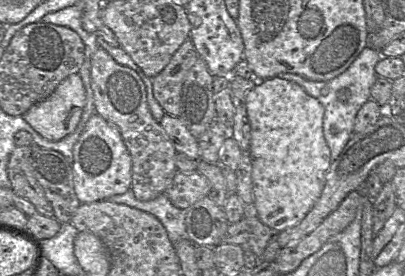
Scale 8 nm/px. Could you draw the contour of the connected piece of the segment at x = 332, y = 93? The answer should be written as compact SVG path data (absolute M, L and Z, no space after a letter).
M365 47L352 64L337 77L328 81L312 81L294 73L282 73L277 77L299 84L308 95L316 98L325 109L323 132L335 160L353 134L356 115L362 105L370 99L371 87L377 79L375 66L381 59L381 51Z

